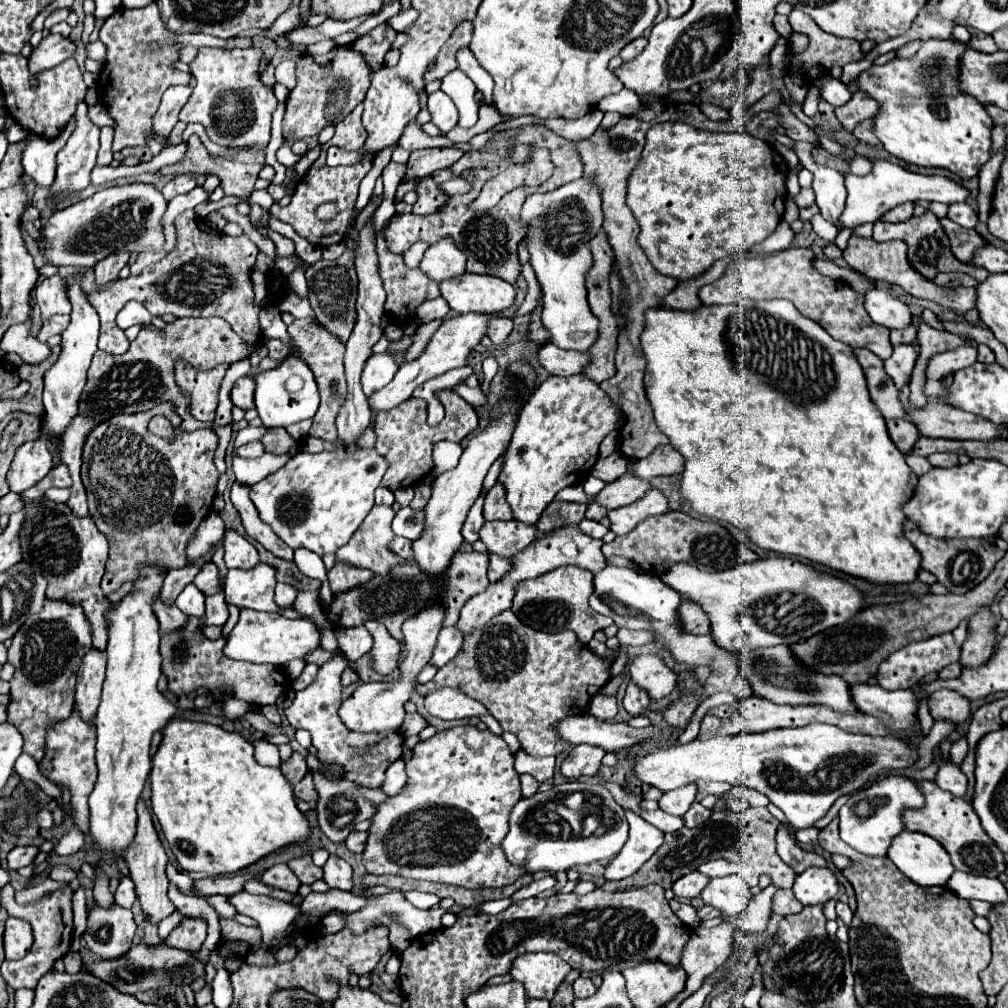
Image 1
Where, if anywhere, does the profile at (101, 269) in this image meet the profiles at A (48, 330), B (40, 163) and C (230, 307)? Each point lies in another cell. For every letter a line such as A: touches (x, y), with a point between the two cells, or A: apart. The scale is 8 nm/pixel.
A: apart
B: apart
C: touches (108, 283)

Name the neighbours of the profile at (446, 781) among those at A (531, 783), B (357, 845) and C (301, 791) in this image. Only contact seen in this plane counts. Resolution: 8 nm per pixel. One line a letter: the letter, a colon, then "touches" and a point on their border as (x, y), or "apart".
A: touches (520, 786)
B: touches (365, 842)
C: apart

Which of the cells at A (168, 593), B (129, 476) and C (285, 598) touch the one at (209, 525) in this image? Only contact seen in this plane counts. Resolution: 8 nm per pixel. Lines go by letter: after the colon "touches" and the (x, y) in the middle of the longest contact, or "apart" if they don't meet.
A: touches (197, 560)
B: touches (194, 536)
C: apart

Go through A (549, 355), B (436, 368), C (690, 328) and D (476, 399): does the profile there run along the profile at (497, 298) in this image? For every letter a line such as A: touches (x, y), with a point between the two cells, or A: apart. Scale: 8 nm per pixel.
A: apart
B: touches (480, 312)
C: apart
D: apart

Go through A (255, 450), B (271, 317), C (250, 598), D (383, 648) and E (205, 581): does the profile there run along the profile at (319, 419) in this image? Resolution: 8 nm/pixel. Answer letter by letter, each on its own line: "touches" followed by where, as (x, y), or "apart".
A: apart
B: touches (289, 335)
C: apart
D: apart
E: apart

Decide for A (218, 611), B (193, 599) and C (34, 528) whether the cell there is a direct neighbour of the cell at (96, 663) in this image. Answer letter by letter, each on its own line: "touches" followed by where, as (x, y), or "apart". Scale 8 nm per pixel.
A: apart
B: apart
C: touches (97, 649)

